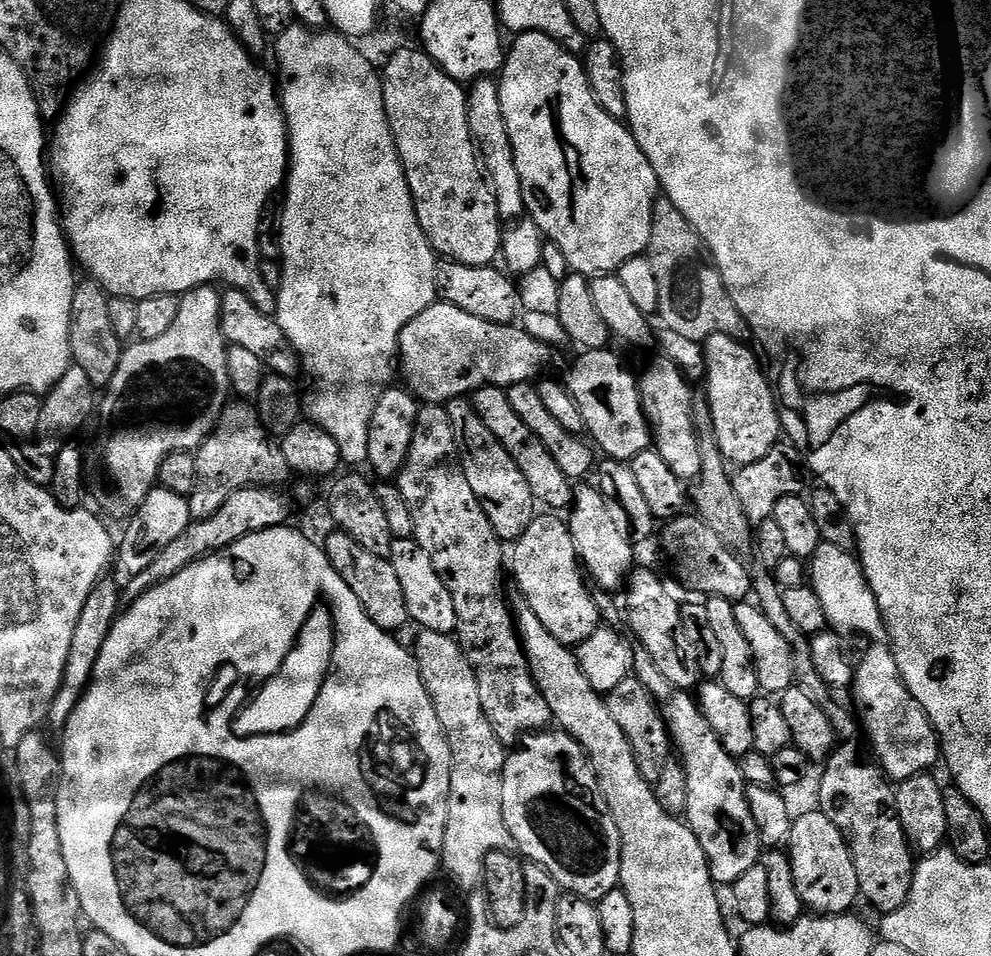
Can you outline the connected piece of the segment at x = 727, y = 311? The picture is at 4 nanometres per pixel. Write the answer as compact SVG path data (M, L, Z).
M657 198L654 202L650 242L646 255L650 266L654 266L654 275L658 278L658 306L660 307L658 316L659 319L665 320L663 323L667 328L683 334L685 338L694 338L701 342L719 332L727 336L739 337L740 331L742 333L745 331L745 322L740 316L738 306L734 306L730 298L728 287L725 286L719 270L713 263L712 253L708 251L707 244L697 234L696 227L682 214L682 210L678 210L678 206L674 206L674 202L670 202L667 198Z

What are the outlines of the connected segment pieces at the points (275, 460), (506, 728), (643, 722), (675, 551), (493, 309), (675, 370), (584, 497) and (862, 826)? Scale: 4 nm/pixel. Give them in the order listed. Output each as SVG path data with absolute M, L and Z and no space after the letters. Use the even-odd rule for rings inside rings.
M229 403L211 434L195 449L198 478L190 497L193 517L205 520L207 516L212 516L220 509L222 502L226 502L226 498L240 488L276 486L284 475L289 475L288 463L271 442L270 434L260 420L260 413L251 403Z
M424 404L421 407L414 438L406 454L399 476L394 482L402 490L402 498L406 498L406 506L412 508L414 518L414 538L430 554L430 562L434 562L434 570L438 570L438 578L450 590L454 598L454 614L456 615L455 637L460 642L460 649L466 654L470 666L476 671L478 678L478 694L482 694L482 710L494 730L494 734L506 746L512 746L520 737L535 730L544 730L552 720L550 706L546 706L546 698L538 690L534 678L528 669L524 657L524 646L516 631L513 609L508 608L508 600L504 597L504 576L506 580L506 552L502 549L501 540L494 534L494 526L490 526L490 518L482 510L478 498L474 498L474 490L470 490L470 482L466 482L466 474L460 465L460 455L454 442L454 430L450 430L450 414L443 404Z
M635 674L618 682L618 686L614 686L614 690L607 692L606 699L614 722L618 722L618 726L622 726L622 730L634 750L634 758L638 762L638 770L642 774L642 778L646 778L648 784L656 785L658 778L662 778L662 770L666 767L666 762L673 759L674 756L672 738L668 735L668 727L664 725L659 704L650 694L648 687Z
M685 514L679 516L676 520L671 521L667 525L668 528L664 532L664 548L668 551L668 556L674 563L680 567L680 572L684 575L684 580L696 592L704 592L705 597L721 596L733 602L740 602L745 599L744 596L753 591L754 580L748 572L744 569L744 564L731 552L729 545L718 534L714 534L714 530L710 530L708 525L700 519L696 514Z
M441 259L436 265L436 291L439 299L445 304L453 304L462 310L466 310L466 314L474 314L474 318L482 318L486 322L494 322L495 324L511 325L512 320L521 311L520 293L518 284L515 279L507 271L499 272L496 266L486 264L459 264L453 260Z
M660 358L639 377L640 396L644 399L644 412L648 415L648 427L652 434L654 451L662 454L666 466L678 474L685 482L692 482L700 475L702 450L700 434L696 424L696 400L692 397L692 388L688 385L689 377L676 363L667 358Z
M577 487L570 511L567 513L569 516L566 516L566 523L572 535L576 555L580 557L583 571L591 579L593 576L600 588L623 589L634 568L634 563L632 564L634 544L629 533L622 527L621 521L619 519L616 521L612 517L612 512L614 513L614 508L609 497L601 492L599 487ZM619 523L622 529L620 529Z
M843 744L823 765L818 808L834 826L838 826L848 842L854 870L858 870L861 897L865 901L868 899L877 908L877 913L893 912L906 902L914 871L914 852L896 813L896 788L879 763L867 764L860 757L858 745Z

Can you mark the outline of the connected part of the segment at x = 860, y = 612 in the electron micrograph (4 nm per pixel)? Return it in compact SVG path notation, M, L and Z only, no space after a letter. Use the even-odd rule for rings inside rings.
M822 542L810 558L810 564L810 586L818 594L822 601L822 610L826 610L828 623L837 633L884 632L884 619L874 598L874 590L870 590L868 579L864 577L864 569L860 567L860 561L853 553L838 550L838 546Z

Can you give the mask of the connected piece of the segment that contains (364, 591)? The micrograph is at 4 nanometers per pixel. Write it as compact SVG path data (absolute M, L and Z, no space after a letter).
M332 530L325 540L322 540L322 547L330 566L338 570L342 582L354 590L354 598L362 602L362 610L383 632L395 632L398 626L405 625L408 618L406 610L406 597L402 594L402 586L398 582L398 574L394 571L394 566L387 558L378 554L370 554L370 550L365 550L363 546L358 546L350 534L339 530Z

